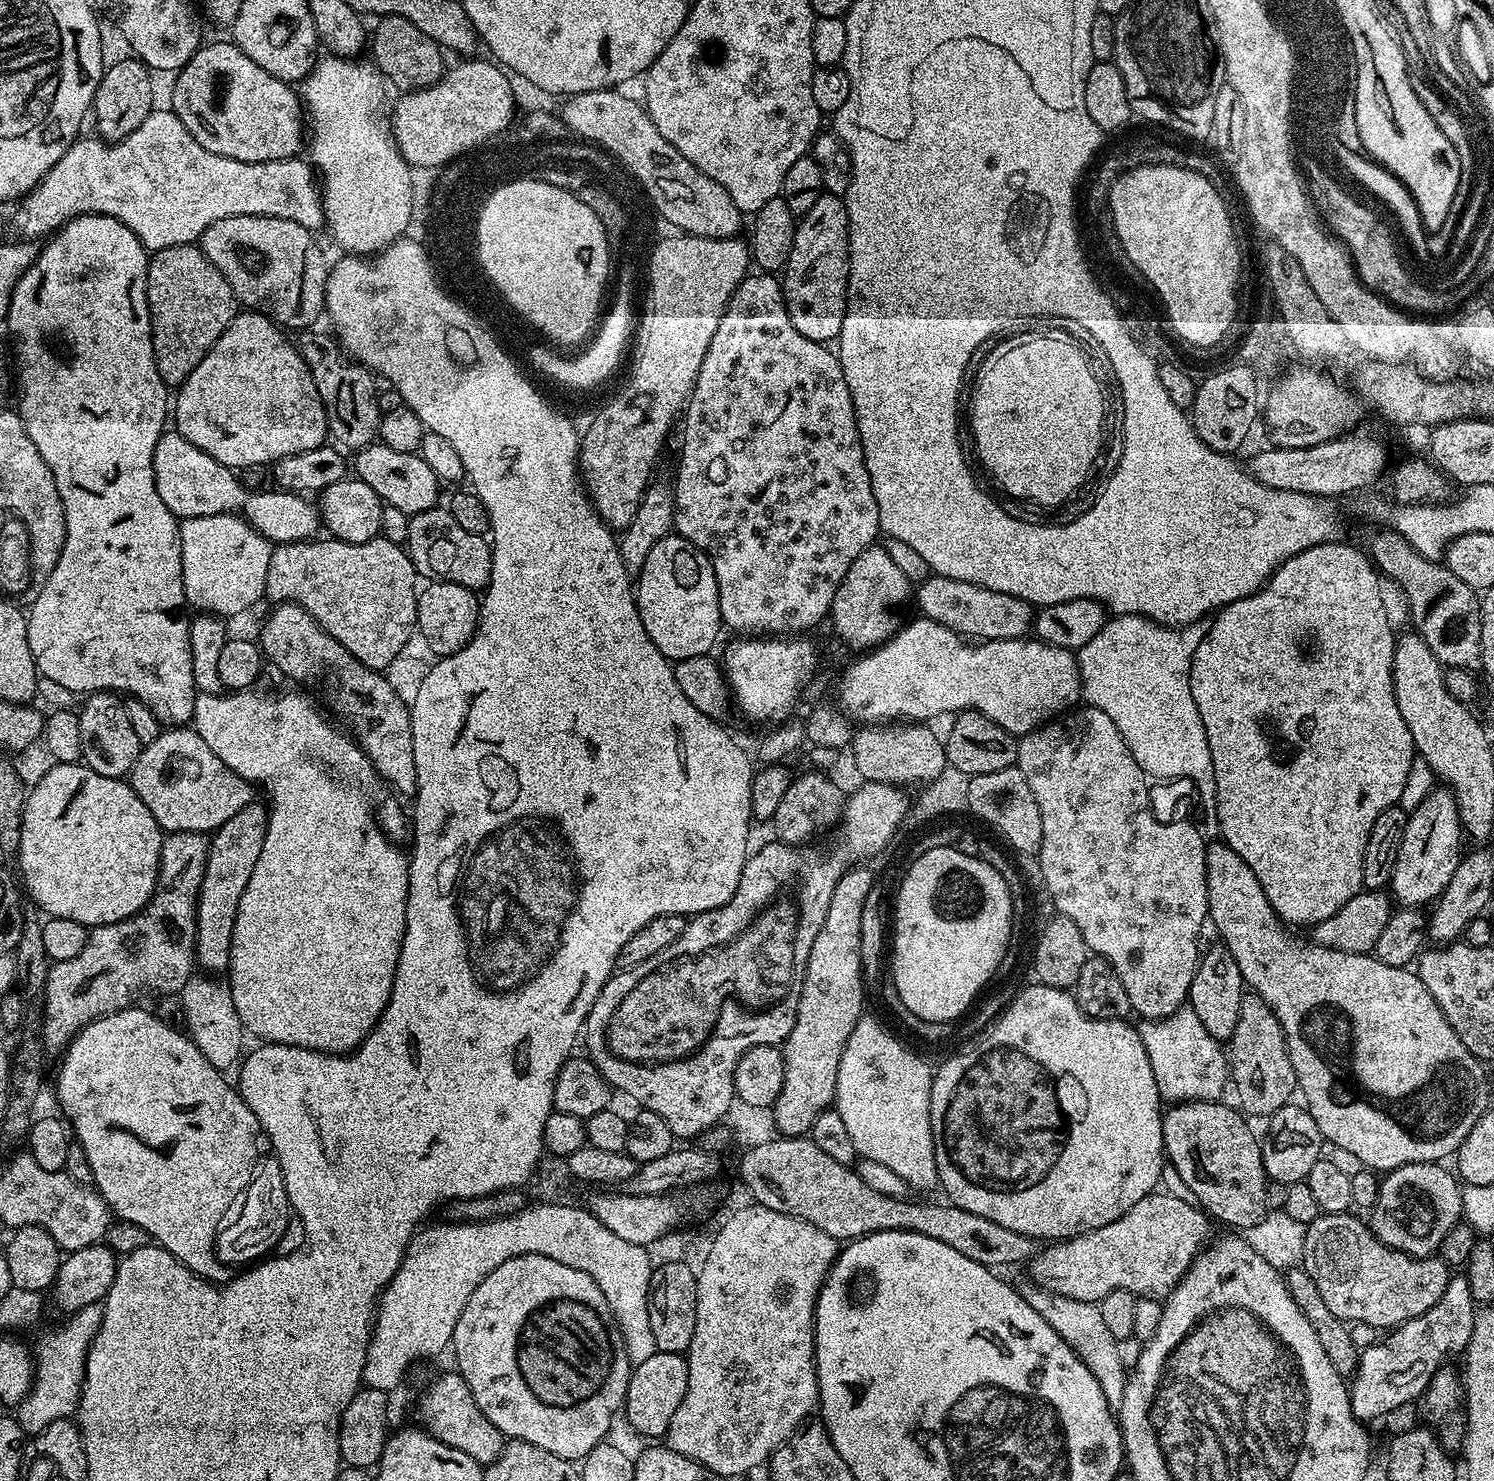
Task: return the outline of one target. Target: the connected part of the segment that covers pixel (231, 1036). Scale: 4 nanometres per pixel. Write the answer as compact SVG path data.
M194 974L183 987L180 999L182 999L187 1035L210 1064L223 1072L232 1065L235 1067L244 1052L242 1044L246 1030L241 1019L238 1018L238 1012L234 1009L232 992L227 983L206 974Z

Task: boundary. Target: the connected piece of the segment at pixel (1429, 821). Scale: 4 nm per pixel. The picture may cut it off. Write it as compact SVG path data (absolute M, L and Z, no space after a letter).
M1433 787L1430 795L1408 813L1408 820L1404 823L1402 842L1398 846L1398 858L1390 881L1390 892L1397 905L1428 906L1440 897L1462 859L1460 836L1462 840L1456 800L1447 787Z

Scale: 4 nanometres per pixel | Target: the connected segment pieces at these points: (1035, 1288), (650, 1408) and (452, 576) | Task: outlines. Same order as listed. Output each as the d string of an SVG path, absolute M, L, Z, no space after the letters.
M1027 1283L1022 1286L1019 1285L1020 1296L1030 1303L1030 1306L1042 1318L1045 1318L1046 1322L1054 1327L1055 1332L1079 1354L1083 1364L1094 1374L1094 1378L1098 1379L1098 1384L1102 1387L1102 1394L1106 1397L1107 1405L1110 1406L1114 1414L1118 1414L1122 1408L1122 1395L1125 1393L1125 1382L1128 1374L1122 1366L1117 1341L1102 1320L1099 1305L1097 1303L1079 1302L1077 1299L1066 1298L1065 1295L1042 1288L1035 1283Z
M655 1352L646 1362L635 1365L626 1390L623 1415L628 1415L628 1424L640 1436L663 1437L668 1431L670 1418L682 1406L688 1389L688 1361L678 1352Z
M444 506L422 510L409 519L408 526L406 551L425 581L449 580L473 590L487 588L492 569L492 545L484 536L470 534L470 530L458 526L454 514Z

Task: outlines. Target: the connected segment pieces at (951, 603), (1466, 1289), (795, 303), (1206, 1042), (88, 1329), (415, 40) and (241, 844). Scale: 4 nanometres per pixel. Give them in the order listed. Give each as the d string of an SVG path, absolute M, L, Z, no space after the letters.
M929 574L921 584L915 585L914 604L915 600L923 619L938 622L954 630L961 638L977 636L975 639L980 642L1021 639L1029 635L1034 624L1033 605L1022 598L1014 598L1014 594L986 590L974 582L958 582L945 576Z
M1460 1274L1460 1276L1453 1275L1448 1281L1448 1289L1442 1294L1442 1298L1438 1298L1438 1302L1434 1306L1430 1306L1430 1310L1426 1310L1426 1314L1422 1314L1418 1318L1410 1318L1405 1324L1401 1324L1400 1327L1391 1329L1387 1333L1388 1336L1385 1338L1377 1339L1375 1344L1370 1345L1368 1348L1363 1349L1359 1353L1359 1360L1357 1362L1356 1372L1350 1377L1350 1391L1348 1397L1352 1403L1352 1413L1356 1415L1356 1419L1361 1422L1369 1422L1368 1420L1376 1420L1379 1416L1384 1416L1387 1412L1396 1412L1399 1408L1404 1408L1408 1403L1419 1401L1420 1397L1423 1396L1424 1391L1428 1388L1428 1383L1434 1378L1434 1374L1439 1368L1445 1367L1449 1363L1448 1360L1451 1356L1459 1357L1461 1353L1467 1349L1468 1343L1470 1342L1470 1334L1474 1330L1474 1318L1476 1317L1478 1311L1478 1305L1475 1300L1473 1300L1470 1294L1470 1286L1468 1285L1467 1275Z
M839 195L820 196L808 213L799 217L794 246L782 269L782 287L784 305L798 334L821 342L839 337L848 305L848 211Z
M1187 1006L1161 1020L1141 1019L1138 1031L1156 1075L1161 1097L1168 1102L1219 1101L1230 1084L1230 1065L1221 1041L1206 1034L1198 1014Z
M91 1304L80 1312L71 1313L57 1332L48 1332L34 1348L34 1375L32 1389L28 1391L23 1402L15 1405L14 1418L25 1434L40 1433L52 1422L69 1418L80 1404L80 1391L84 1385L84 1367L90 1346L94 1342L94 1334L98 1334L98 1326L102 1322L103 1307Z
M382 16L375 21L376 29L370 32L371 63L389 85L400 88L401 93L417 92L431 84L437 84L446 71L445 53L439 44L432 43L418 26L406 22L406 18Z
M259 802L250 803L238 810L230 822L211 833L206 874L196 903L196 962L205 973L227 973L238 902L242 902L242 893L246 890L246 882L250 882L250 874L254 874L254 866L258 866L262 842L266 842L268 813L265 805L263 808Z

